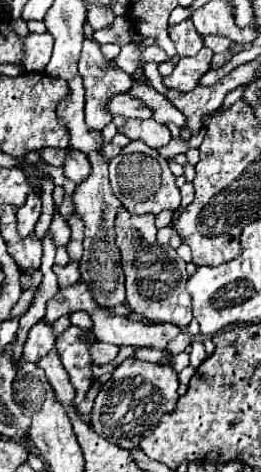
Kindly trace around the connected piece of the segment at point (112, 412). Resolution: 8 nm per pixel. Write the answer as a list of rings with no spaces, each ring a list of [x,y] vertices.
[[[129,357],[121,365],[117,365],[109,381],[101,383],[93,379],[93,385],[99,387],[99,393],[91,411],[93,429],[109,443],[129,451],[139,449],[139,441],[145,435],[149,435],[151,429],[157,427],[163,415],[175,411],[175,405],[179,399],[179,393],[177,393],[179,381],[177,381],[177,373],[171,367],[139,361],[135,357]]]

